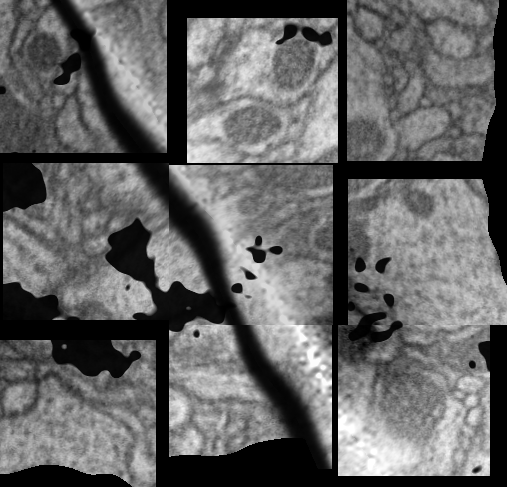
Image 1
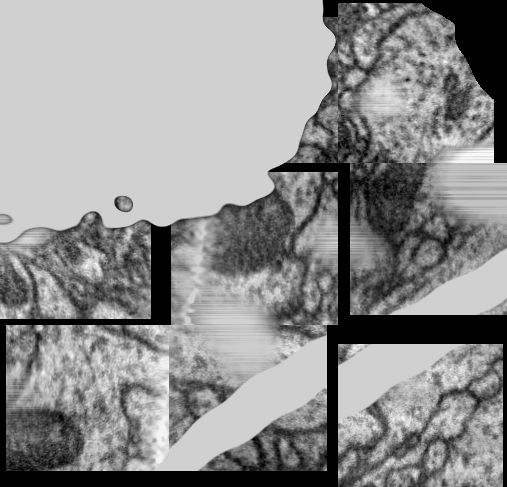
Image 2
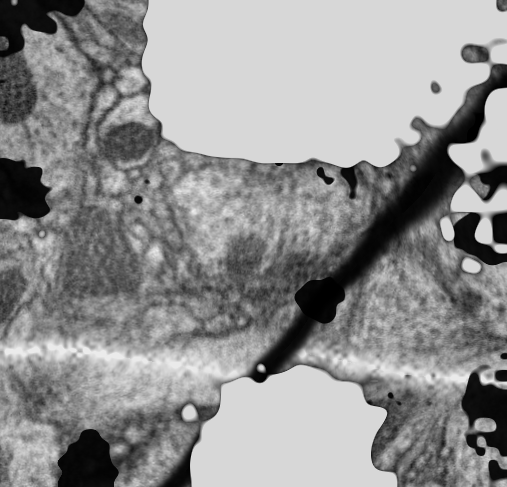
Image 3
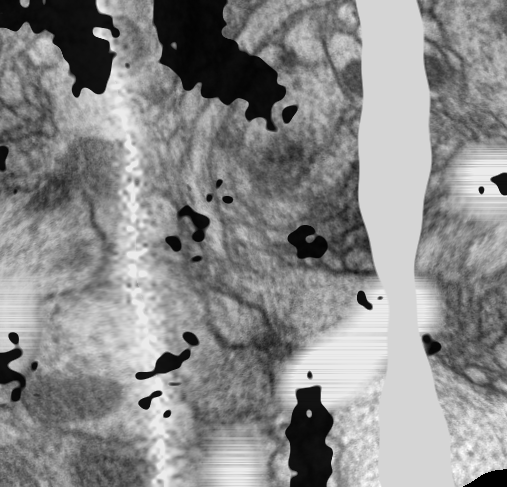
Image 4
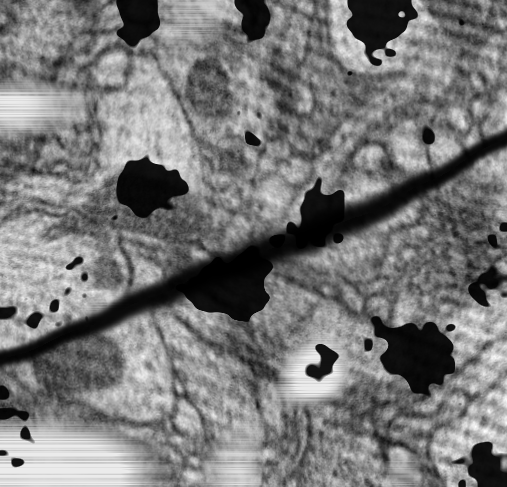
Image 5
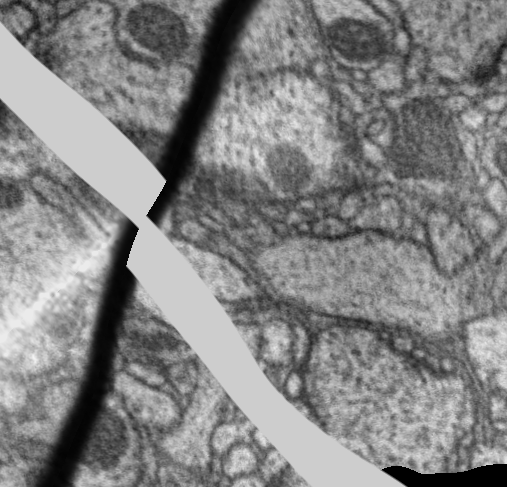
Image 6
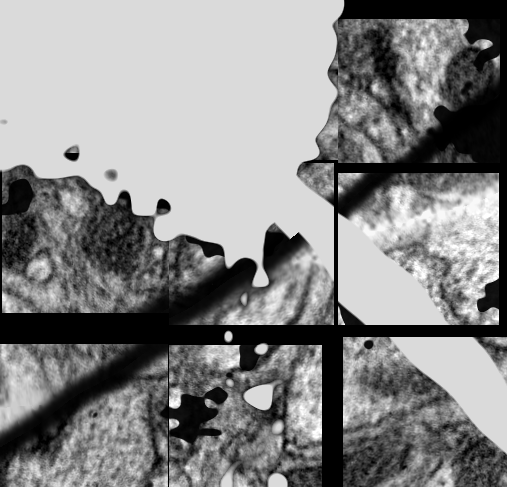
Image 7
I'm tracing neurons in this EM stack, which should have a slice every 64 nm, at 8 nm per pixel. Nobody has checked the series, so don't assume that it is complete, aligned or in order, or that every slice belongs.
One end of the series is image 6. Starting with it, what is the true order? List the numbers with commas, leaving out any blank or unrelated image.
6, 3, 7, 4, 5, 2, 1

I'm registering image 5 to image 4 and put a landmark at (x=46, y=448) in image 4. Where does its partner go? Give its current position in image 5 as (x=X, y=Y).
(x=45, y=416)

